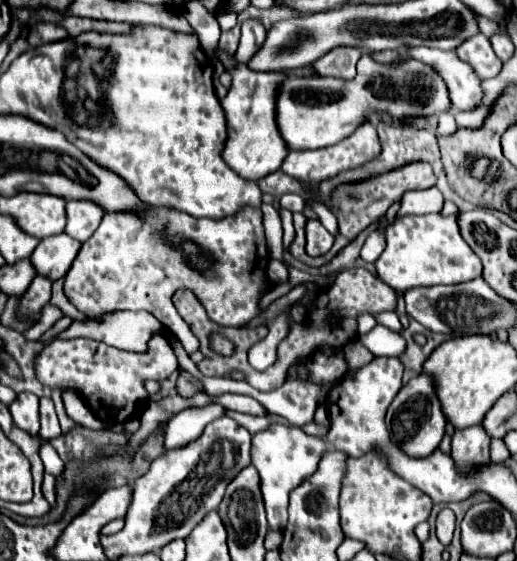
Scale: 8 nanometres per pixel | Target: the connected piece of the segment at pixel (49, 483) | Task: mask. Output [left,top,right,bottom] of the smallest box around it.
[42,472,55,504]

